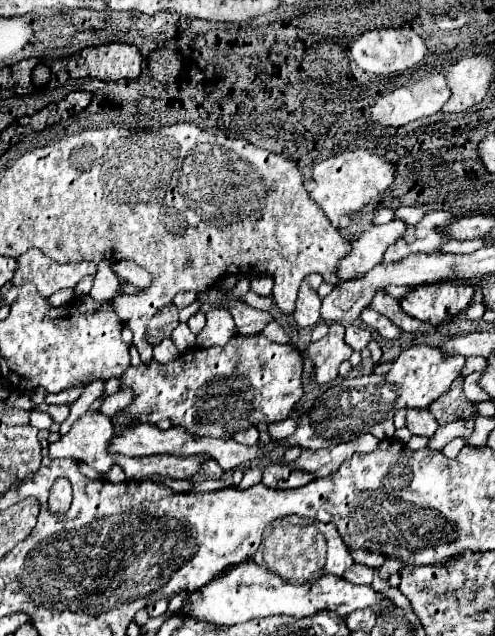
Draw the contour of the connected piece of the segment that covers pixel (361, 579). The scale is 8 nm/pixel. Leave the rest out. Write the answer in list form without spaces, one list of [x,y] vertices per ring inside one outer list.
[[[354,563],[346,571],[344,579],[350,581],[350,583],[356,583],[356,585],[370,585],[372,579],[374,579],[374,569],[372,567],[366,567],[366,565],[360,565],[360,563]]]

